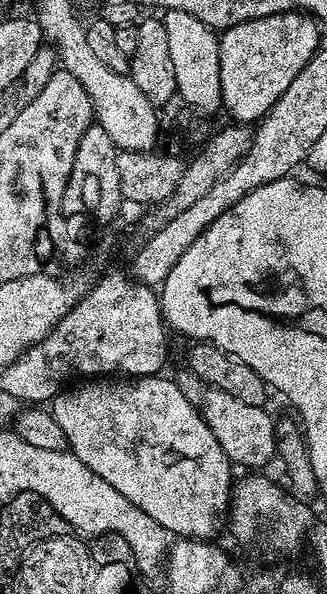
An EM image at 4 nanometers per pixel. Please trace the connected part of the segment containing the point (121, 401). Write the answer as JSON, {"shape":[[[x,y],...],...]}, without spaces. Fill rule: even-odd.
{"shape":[[[141,376],[138,378],[129,378],[126,380],[95,380],[81,384],[83,386],[71,392],[69,388],[60,391],[52,399],[51,413],[53,414],[59,427],[63,429],[63,434],[67,440],[67,446],[70,453],[73,453],[87,468],[101,476],[107,484],[113,485],[121,495],[125,496],[130,503],[137,504],[145,516],[153,516],[157,524],[161,524],[163,530],[178,536],[179,538],[197,538],[200,540],[218,539],[218,534],[225,530],[225,523],[229,518],[229,507],[231,505],[231,488],[233,477],[231,470],[233,464],[228,459],[224,450],[221,448],[215,434],[206,423],[202,413],[189,402],[184,392],[171,380],[163,378],[164,376]]]}

